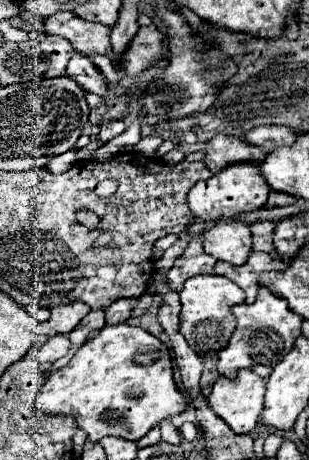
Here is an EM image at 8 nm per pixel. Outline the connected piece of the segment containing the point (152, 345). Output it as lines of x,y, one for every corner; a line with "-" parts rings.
128,323
100,329
94,339
76,351
68,365
50,373
34,401
34,413
72,415
92,443
106,435
138,441
160,421
180,415
186,407
184,395
176,389
164,343
142,327

